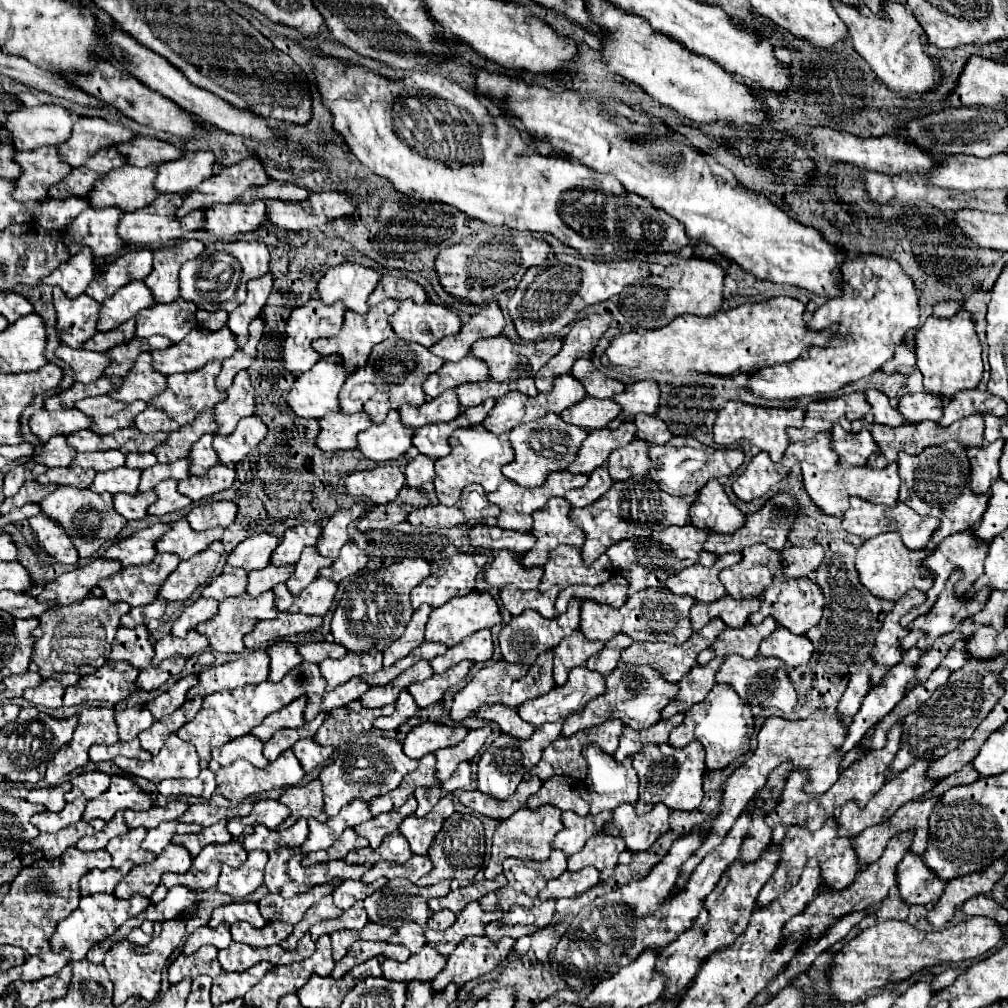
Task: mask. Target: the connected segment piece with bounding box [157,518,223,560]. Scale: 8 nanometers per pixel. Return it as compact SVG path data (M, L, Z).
M181 518L181 520L173 522L171 530L157 540L157 552L171 552L171 554L177 554L179 558L187 560L193 554L205 550L211 542L221 540L221 536L223 536L221 526L213 528L213 530L197 532L189 526L189 522L185 518Z

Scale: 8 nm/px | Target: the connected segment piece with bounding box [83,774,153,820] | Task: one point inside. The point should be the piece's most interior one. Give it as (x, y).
(123, 793)

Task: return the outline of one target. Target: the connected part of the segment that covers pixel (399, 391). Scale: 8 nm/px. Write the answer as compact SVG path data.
M395 342L387 350L385 348L379 348L379 350L383 350L383 356L371 354L367 366L347 376L345 386L341 388L341 394L339 394L341 410L345 414L363 410L373 418L375 424L381 424L389 414L389 410L399 408L403 402L417 404L417 406L425 404L427 396L423 392L423 382L427 380L429 374L437 372L443 366L443 358L431 354L429 348L415 342Z

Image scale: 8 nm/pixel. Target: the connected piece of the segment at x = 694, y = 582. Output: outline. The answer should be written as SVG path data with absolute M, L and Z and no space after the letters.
M731 552L731 554L719 556L717 564L711 568L693 564L677 572L673 578L669 578L665 586L675 594L689 594L697 602L715 602L725 594L725 586L719 582L719 572L727 566L737 564L739 560L741 560L741 554Z

